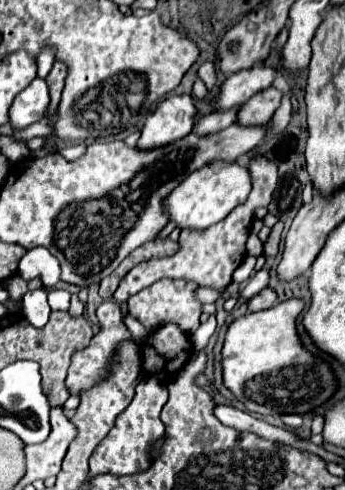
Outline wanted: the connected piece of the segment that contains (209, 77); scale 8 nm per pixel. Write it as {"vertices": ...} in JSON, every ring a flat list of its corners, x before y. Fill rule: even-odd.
{"vertices":[[205,63,201,69,199,69,199,77,201,77,201,81,205,83,205,87,211,91,213,87,215,87,215,83,217,83,217,75,215,75,215,69,213,69,213,63]]}

